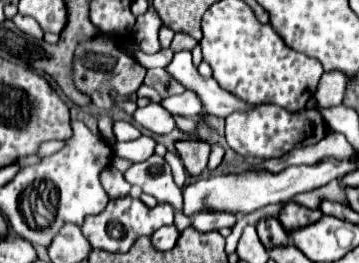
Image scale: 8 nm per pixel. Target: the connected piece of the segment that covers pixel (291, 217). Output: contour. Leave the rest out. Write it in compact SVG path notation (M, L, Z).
M287 204L287 206L281 210L279 222L283 224L283 228L285 228L287 232L291 232L291 228L303 228L303 226L307 226L307 224L315 224L315 220L319 220L319 216L323 216L323 212L319 212L319 210L309 210L309 208L297 206L297 204Z

